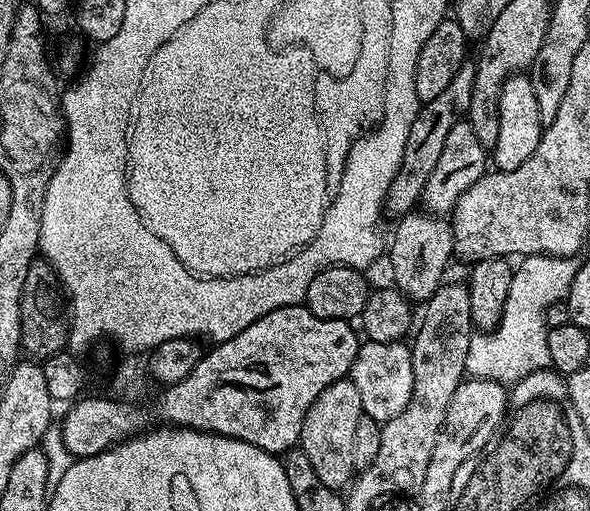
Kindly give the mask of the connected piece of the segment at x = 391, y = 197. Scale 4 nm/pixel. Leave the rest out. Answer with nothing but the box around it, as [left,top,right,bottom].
[383,62,476,217]

